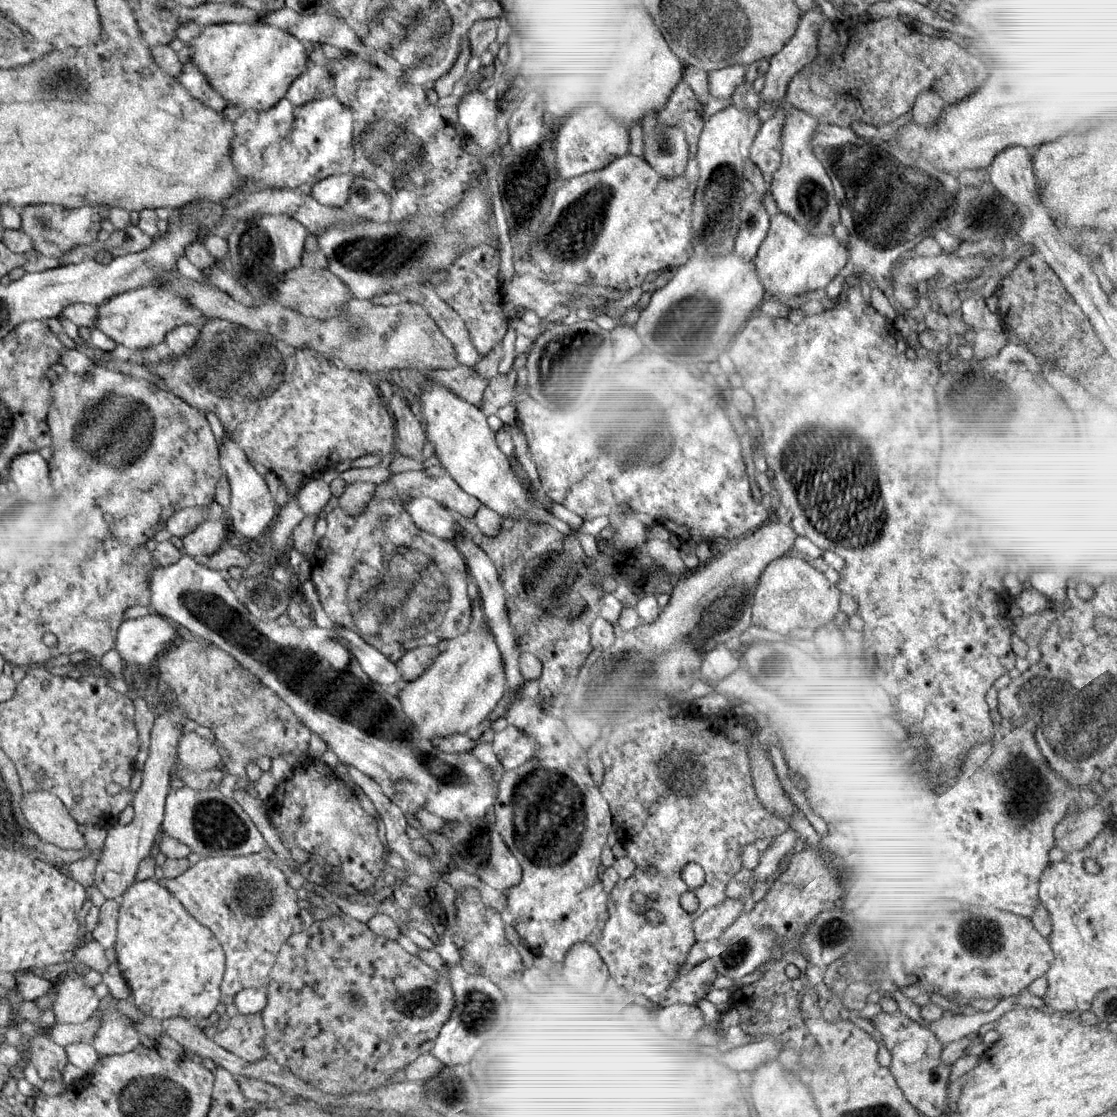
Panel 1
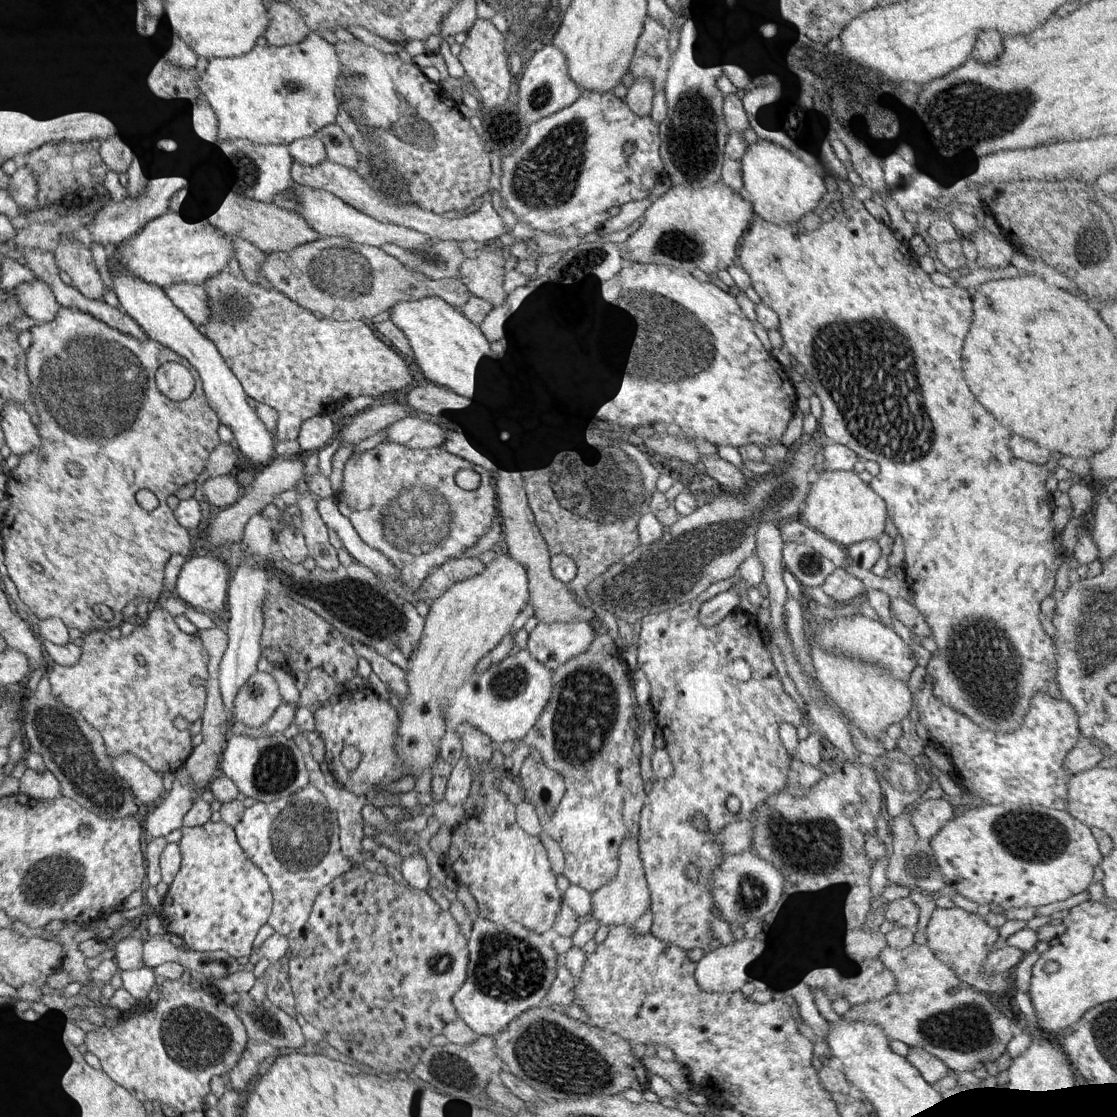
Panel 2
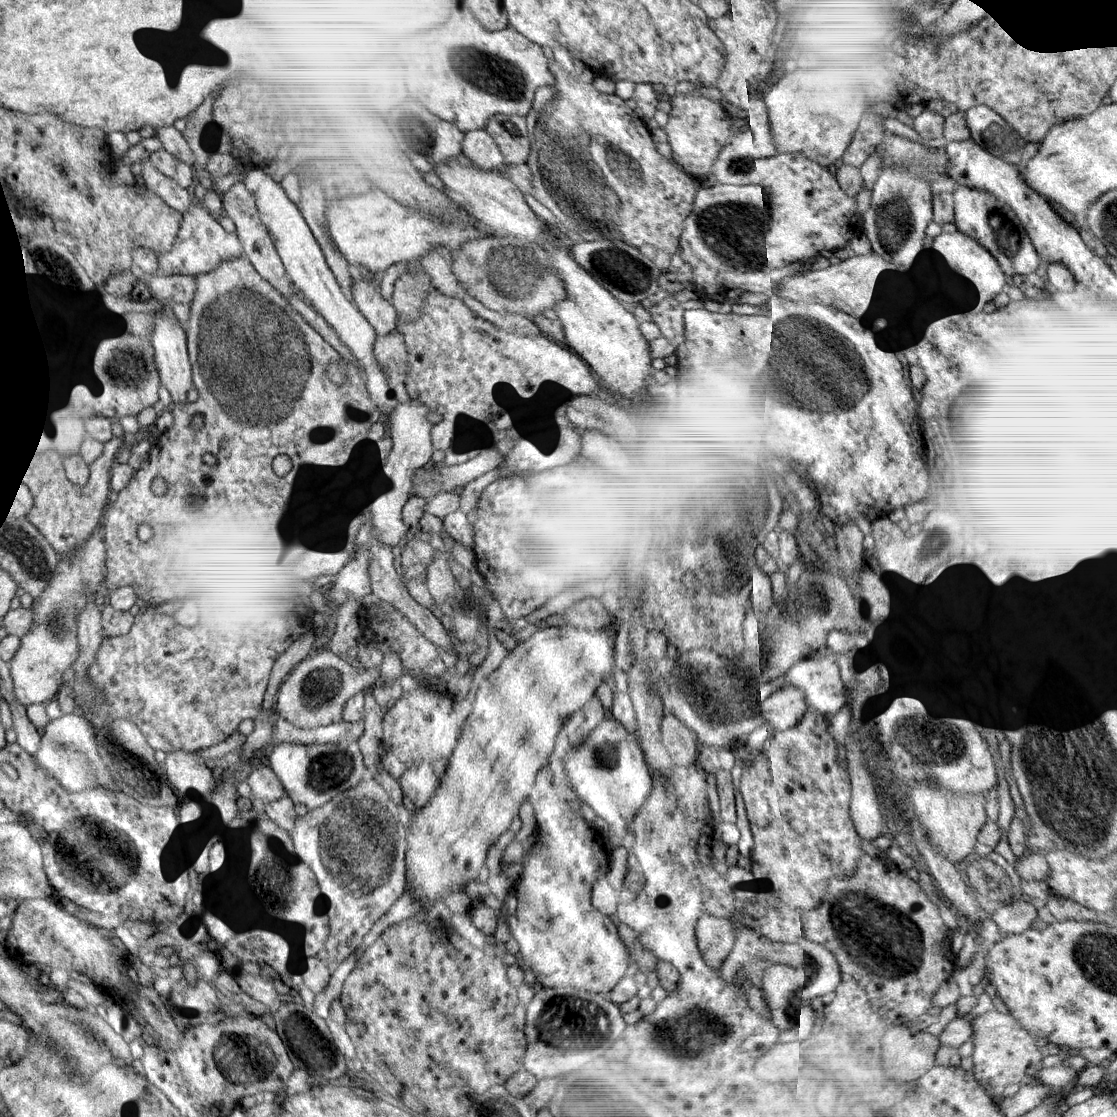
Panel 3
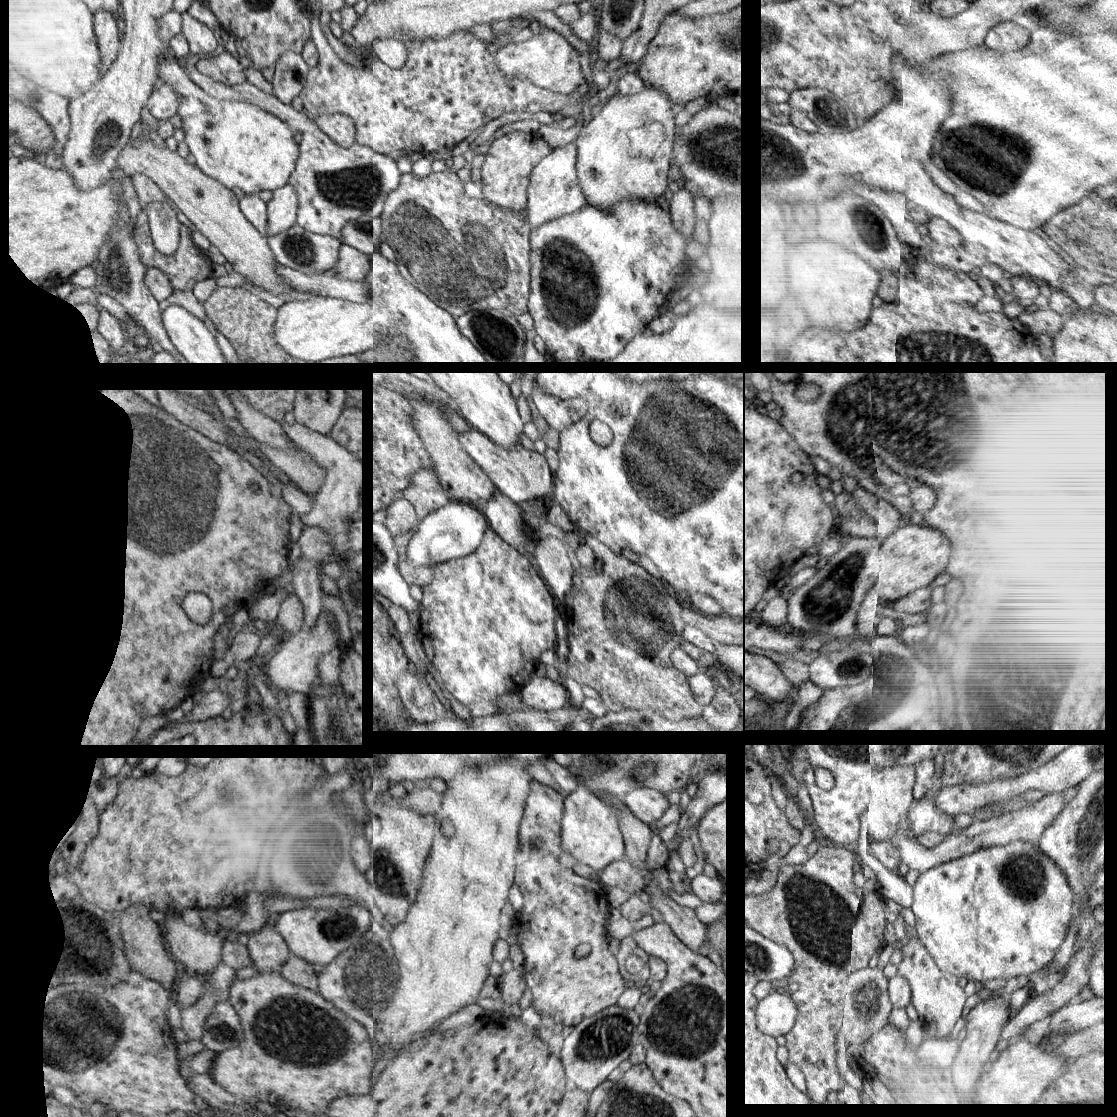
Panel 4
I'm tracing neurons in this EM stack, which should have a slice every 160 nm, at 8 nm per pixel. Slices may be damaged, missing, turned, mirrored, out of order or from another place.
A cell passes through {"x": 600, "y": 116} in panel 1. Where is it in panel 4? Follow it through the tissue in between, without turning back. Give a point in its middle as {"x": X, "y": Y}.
{"x": 553, "y": 192}

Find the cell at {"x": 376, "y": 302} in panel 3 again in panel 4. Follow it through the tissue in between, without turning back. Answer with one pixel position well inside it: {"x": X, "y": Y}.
{"x": 344, "y": 473}

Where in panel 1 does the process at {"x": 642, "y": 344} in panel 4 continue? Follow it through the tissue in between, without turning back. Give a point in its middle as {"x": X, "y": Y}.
{"x": 692, "y": 321}

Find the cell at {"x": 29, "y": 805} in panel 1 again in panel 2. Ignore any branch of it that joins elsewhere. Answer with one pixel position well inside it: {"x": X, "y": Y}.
{"x": 148, "y": 785}

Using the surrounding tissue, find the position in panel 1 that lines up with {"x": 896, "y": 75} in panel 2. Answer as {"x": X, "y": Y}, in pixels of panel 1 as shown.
{"x": 915, "y": 172}

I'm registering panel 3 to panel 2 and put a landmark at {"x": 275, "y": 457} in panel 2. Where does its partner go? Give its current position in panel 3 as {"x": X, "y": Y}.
{"x": 422, "y": 464}

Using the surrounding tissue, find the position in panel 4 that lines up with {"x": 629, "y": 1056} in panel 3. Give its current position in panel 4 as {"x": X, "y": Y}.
{"x": 650, "y": 1052}

